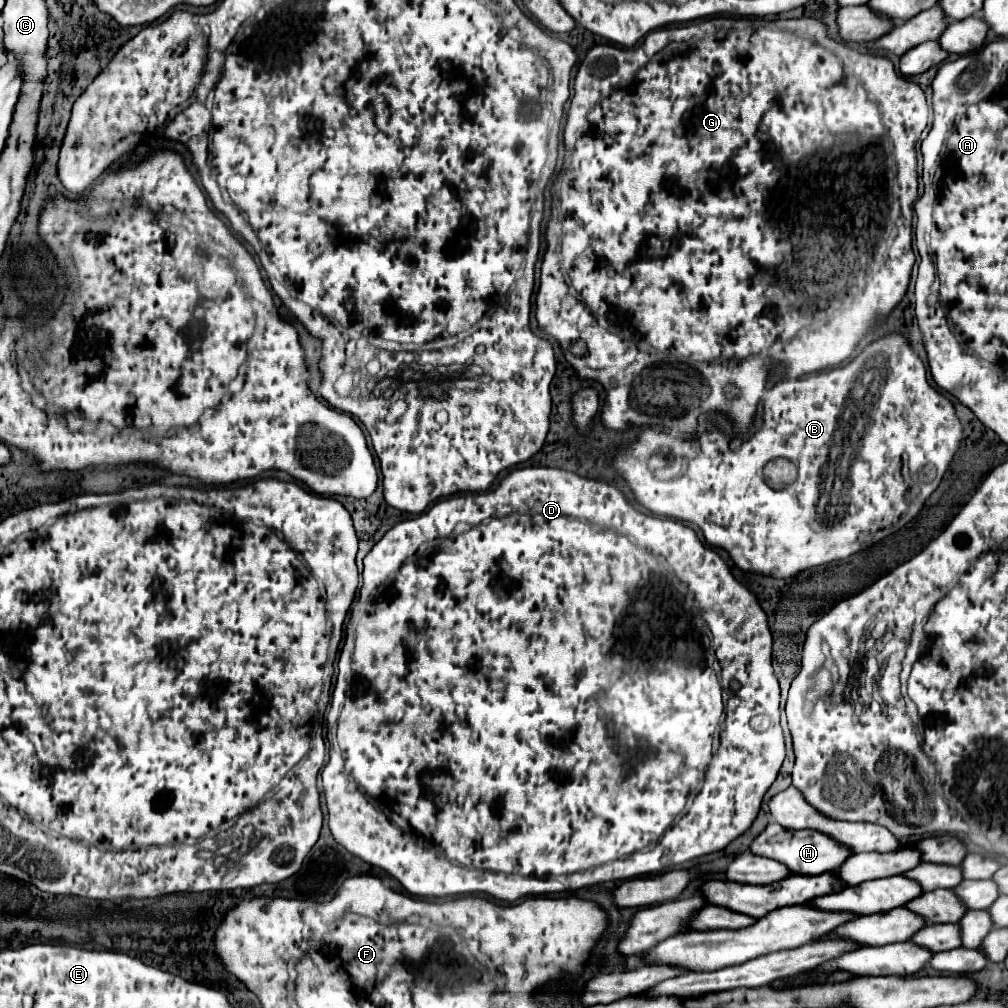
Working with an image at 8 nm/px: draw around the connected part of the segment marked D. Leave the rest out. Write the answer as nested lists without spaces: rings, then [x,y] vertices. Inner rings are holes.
[[[529,466],[511,470],[499,482],[499,486],[493,488],[493,490],[469,492],[469,494],[461,494],[461,496],[455,496],[455,498],[439,500],[425,514],[421,514],[417,518],[411,518],[411,520],[405,520],[405,522],[399,522],[397,526],[393,526],[371,548],[371,552],[363,558],[363,586],[361,586],[359,600],[351,608],[351,613],[352,616],[347,625],[344,644],[339,655],[339,658],[341,658],[343,648],[347,648],[347,652],[351,654],[351,676],[347,680],[343,680],[343,678],[339,680],[338,673],[329,711],[325,719],[331,754],[329,754],[329,762],[323,766],[321,776],[323,776],[323,795],[325,800],[327,800],[327,808],[329,808],[329,830],[333,834],[333,838],[343,848],[347,848],[351,854],[359,856],[361,860],[365,860],[365,862],[369,862],[373,866],[379,866],[385,872],[389,872],[413,896],[441,898],[441,896],[461,896],[461,894],[485,892],[485,894],[491,894],[493,898],[499,898],[503,902],[517,902],[517,900],[521,900],[525,896],[557,894],[557,892],[577,890],[577,888],[593,886],[593,884],[601,884],[601,882],[629,880],[629,878],[637,878],[637,876],[643,876],[643,874],[649,874],[649,872],[651,874],[663,872],[663,870],[667,870],[671,866],[681,866],[687,860],[695,860],[699,856],[723,850],[729,842],[733,842],[737,836],[741,836],[753,824],[753,820],[757,818],[757,812],[761,808],[761,800],[763,800],[765,792],[769,790],[769,786],[775,782],[777,772],[781,768],[781,762],[785,760],[786,747],[785,742],[783,742],[783,730],[781,730],[780,724],[780,686],[777,678],[775,678],[775,674],[773,674],[773,666],[771,666],[771,632],[769,632],[769,626],[767,626],[767,616],[765,616],[763,608],[759,606],[757,598],[731,574],[729,566],[721,560],[721,556],[717,552],[713,552],[711,548],[701,544],[697,534],[687,524],[677,522],[677,520],[669,520],[669,518],[657,518],[657,516],[651,516],[651,514],[641,514],[611,484],[605,484],[605,482],[599,482],[599,480],[591,480],[591,478],[583,478],[583,476],[573,474],[569,470],[563,470],[563,468]],[[609,578],[611,578],[611,592],[613,592],[613,596],[621,596],[621,600],[611,600],[611,592],[605,592],[605,588],[609,588]],[[629,596],[659,596],[665,604],[669,604],[669,602],[673,604],[673,600],[675,600],[675,608],[671,608],[671,612],[669,612],[669,606],[665,606],[665,608],[629,608],[629,604],[625,604],[625,600],[629,602]],[[601,604],[613,604],[613,612],[605,612],[605,608],[601,608]],[[711,632],[713,632],[712,649],[715,650],[719,666],[721,666],[721,680],[717,678],[717,668],[711,666],[715,662],[711,662],[709,644],[705,642],[707,638],[703,638],[705,634],[711,635],[712,638]],[[717,708],[721,708],[725,716],[723,716],[723,724],[721,724],[721,734],[719,734],[719,750],[713,756],[711,754],[711,744],[713,744],[713,734],[717,730]],[[699,786],[701,786],[701,790],[695,796],[693,806],[687,810],[687,814],[683,814],[675,822],[675,818],[683,812],[689,794],[695,792]]]

